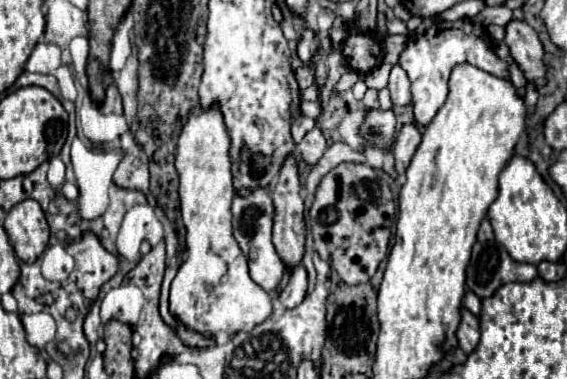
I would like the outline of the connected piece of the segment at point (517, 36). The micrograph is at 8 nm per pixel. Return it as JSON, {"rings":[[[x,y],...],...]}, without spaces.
{"rings":[[[511,20],[505,28],[507,28],[505,44],[509,48],[509,54],[525,74],[525,80],[535,88],[545,86],[547,84],[545,78],[547,68],[543,62],[545,50],[537,32],[527,22],[519,22],[519,20]]]}

